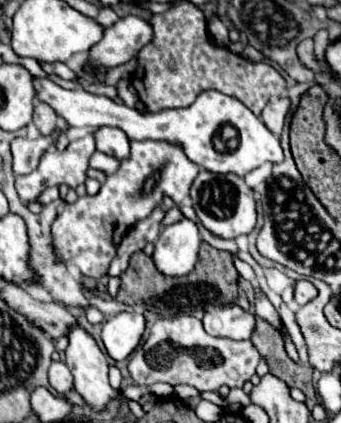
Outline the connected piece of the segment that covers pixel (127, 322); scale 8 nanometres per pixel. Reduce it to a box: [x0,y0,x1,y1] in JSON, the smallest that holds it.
[103,312,145,360]

